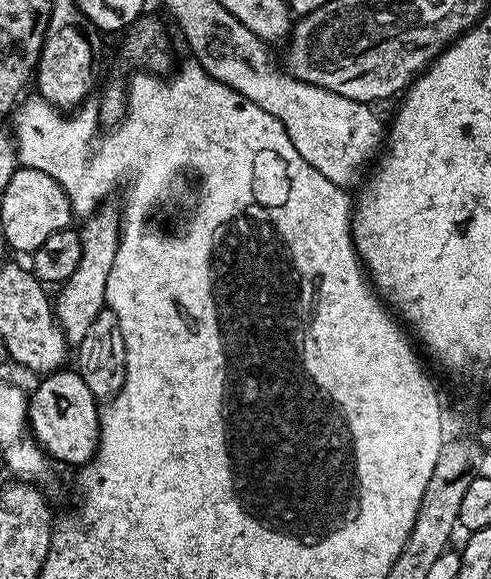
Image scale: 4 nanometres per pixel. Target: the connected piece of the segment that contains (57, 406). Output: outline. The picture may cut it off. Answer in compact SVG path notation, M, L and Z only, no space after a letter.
M62 368L44 375L29 399L29 429L36 442L50 459L58 458L72 468L80 468L93 459L97 438L101 435L99 399L83 384L76 369Z

